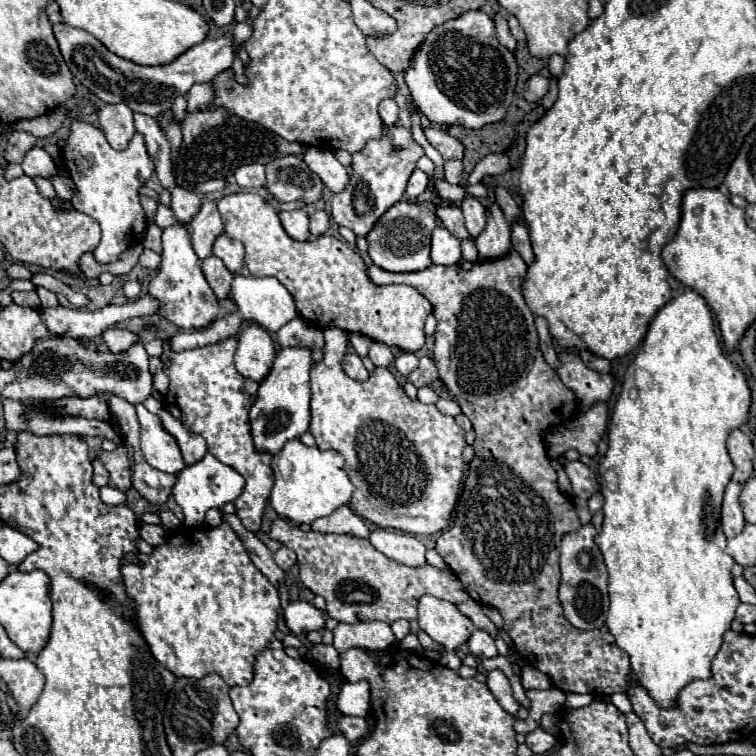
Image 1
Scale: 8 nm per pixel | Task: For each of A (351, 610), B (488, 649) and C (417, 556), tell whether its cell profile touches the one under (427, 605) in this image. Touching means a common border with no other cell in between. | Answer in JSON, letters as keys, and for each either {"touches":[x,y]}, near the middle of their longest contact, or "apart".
{"A":{"touches":[435,597]},"B":{"touches":[469,637]},"C":"apart"}

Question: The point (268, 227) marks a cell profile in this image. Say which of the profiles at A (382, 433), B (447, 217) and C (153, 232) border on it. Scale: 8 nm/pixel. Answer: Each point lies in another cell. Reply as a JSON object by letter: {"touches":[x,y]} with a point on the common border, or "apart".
{"A":{"touches":[337,327]},"B":"apart","C":"apart"}

